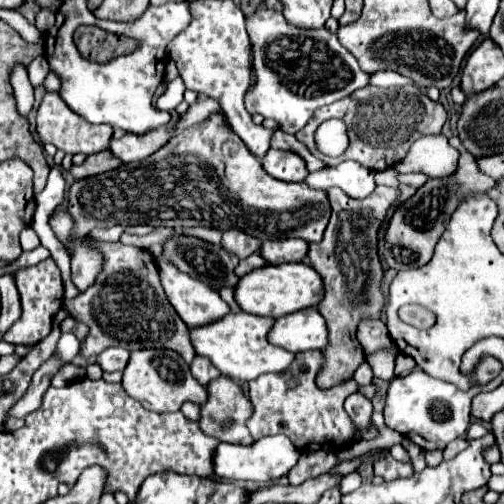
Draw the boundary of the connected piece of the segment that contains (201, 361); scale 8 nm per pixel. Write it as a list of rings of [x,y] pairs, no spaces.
[[[196,356],[196,358],[194,358],[190,370],[192,370],[192,376],[194,376],[204,388],[206,388],[214,378],[220,378],[220,372],[210,364],[210,360],[206,360],[206,358],[202,358],[202,356]]]

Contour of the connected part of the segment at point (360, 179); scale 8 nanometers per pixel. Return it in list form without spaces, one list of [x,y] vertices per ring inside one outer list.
[[[342,162],[336,168],[322,168],[316,172],[310,172],[304,180],[310,188],[328,190],[332,186],[342,188],[350,198],[366,198],[370,192],[374,192],[374,172],[368,168],[362,168],[358,162]]]

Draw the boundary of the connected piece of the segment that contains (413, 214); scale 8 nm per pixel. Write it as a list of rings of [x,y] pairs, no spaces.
[[[452,136],[450,144],[460,150],[458,170],[450,178],[428,180],[422,188],[416,190],[416,194],[412,198],[408,198],[394,210],[394,216],[388,222],[388,228],[384,234],[384,248],[380,250],[380,256],[386,262],[386,266],[396,272],[420,268],[420,266],[428,264],[432,260],[434,246],[440,240],[440,236],[450,220],[450,214],[454,212],[458,202],[470,192],[488,192],[496,186],[494,178],[478,172],[476,158],[462,146],[458,136]]]

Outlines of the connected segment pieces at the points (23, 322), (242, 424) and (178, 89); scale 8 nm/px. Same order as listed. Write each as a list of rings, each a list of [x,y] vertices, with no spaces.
[[[46,258],[46,262],[38,262],[34,266],[24,266],[18,268],[14,274],[14,284],[20,292],[22,300],[22,316],[20,320],[2,336],[2,340],[10,344],[24,344],[24,346],[34,346],[42,338],[46,338],[52,330],[52,318],[54,314],[62,308],[64,304],[64,284],[62,284],[62,274],[60,268],[52,258]]]
[[[222,376],[222,380],[214,380],[214,384],[210,384],[210,388],[208,388],[208,402],[202,406],[200,428],[206,436],[214,436],[220,442],[250,446],[250,444],[254,444],[254,438],[250,436],[250,430],[246,426],[250,416],[252,416],[252,404],[244,396],[242,388],[236,382],[232,382],[230,378]]]
[[[180,76],[174,78],[174,80],[168,84],[164,96],[160,96],[160,98],[156,100],[158,108],[172,112],[172,110],[182,102],[182,92],[184,92],[184,90],[186,90],[186,88],[184,88],[184,82],[180,80]]]

